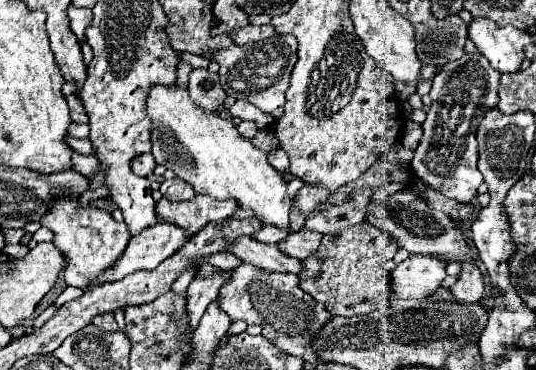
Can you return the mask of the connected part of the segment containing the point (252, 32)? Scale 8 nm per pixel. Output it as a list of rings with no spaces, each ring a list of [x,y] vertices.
[[[268,24],[268,26],[244,26],[244,28],[236,28],[236,32],[232,32],[232,42],[242,46],[242,44],[250,44],[250,42],[260,42],[266,38],[276,36],[276,30]]]

